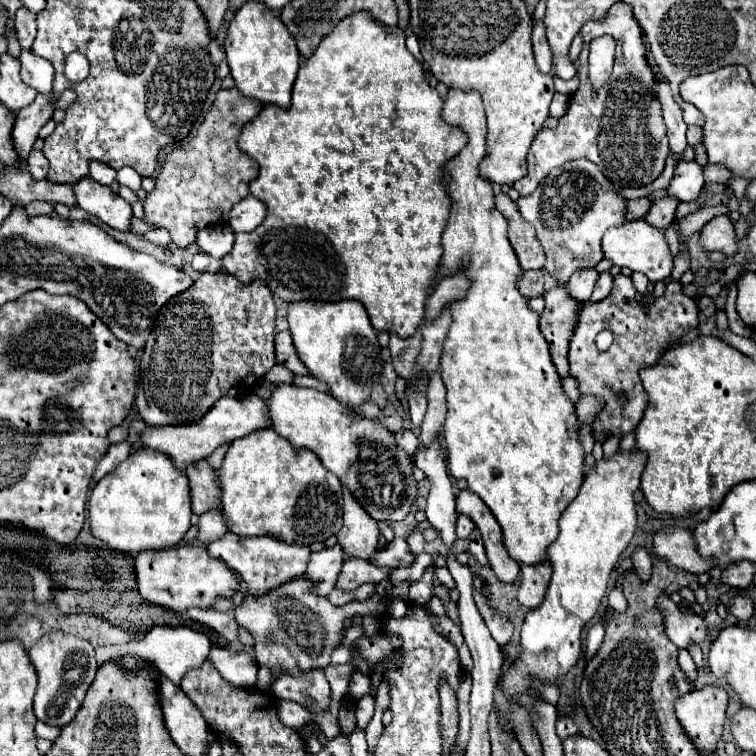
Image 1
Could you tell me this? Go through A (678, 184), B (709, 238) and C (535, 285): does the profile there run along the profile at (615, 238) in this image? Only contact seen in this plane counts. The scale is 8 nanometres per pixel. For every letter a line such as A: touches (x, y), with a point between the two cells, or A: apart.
A: apart
B: apart
C: apart

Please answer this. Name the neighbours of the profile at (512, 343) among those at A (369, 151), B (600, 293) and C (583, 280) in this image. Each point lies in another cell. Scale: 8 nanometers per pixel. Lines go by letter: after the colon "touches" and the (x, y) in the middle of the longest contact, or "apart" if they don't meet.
A: touches (445, 185)
B: apart
C: apart

